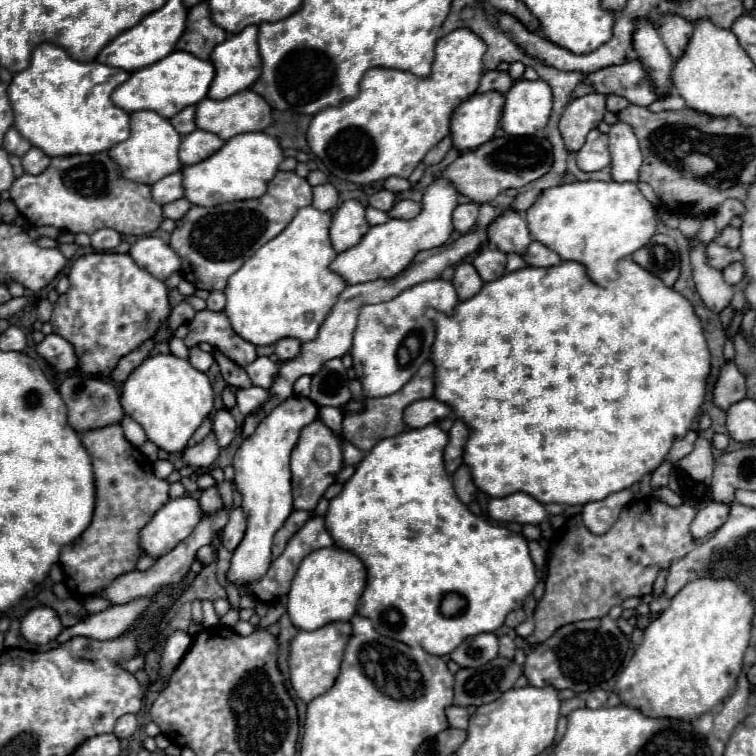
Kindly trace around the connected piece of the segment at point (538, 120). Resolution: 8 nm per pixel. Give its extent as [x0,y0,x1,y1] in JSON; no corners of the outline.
[501,80,551,136]

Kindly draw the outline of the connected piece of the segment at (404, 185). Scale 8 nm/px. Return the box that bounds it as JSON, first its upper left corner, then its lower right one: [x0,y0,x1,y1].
[383,176,411,192]

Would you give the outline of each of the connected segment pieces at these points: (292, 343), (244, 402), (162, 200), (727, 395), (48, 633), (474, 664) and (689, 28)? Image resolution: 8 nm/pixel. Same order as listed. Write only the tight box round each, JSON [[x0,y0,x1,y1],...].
[[275,338,301,360],[237,386,269,414],[151,172,183,204],[713,360,747,410],[21,606,63,644],[451,632,497,668],[659,16,693,60]]

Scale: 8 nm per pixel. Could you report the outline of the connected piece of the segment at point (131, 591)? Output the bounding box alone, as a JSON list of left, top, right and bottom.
[99,510,229,604]

